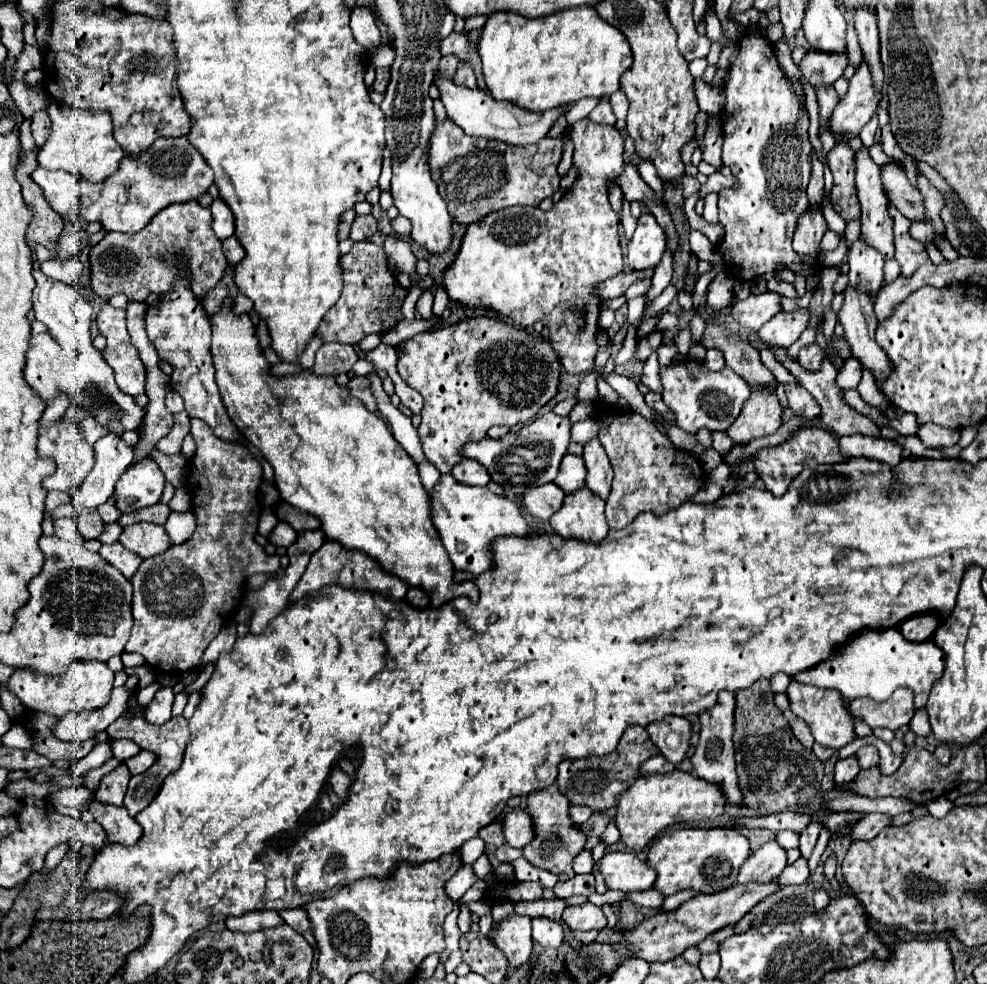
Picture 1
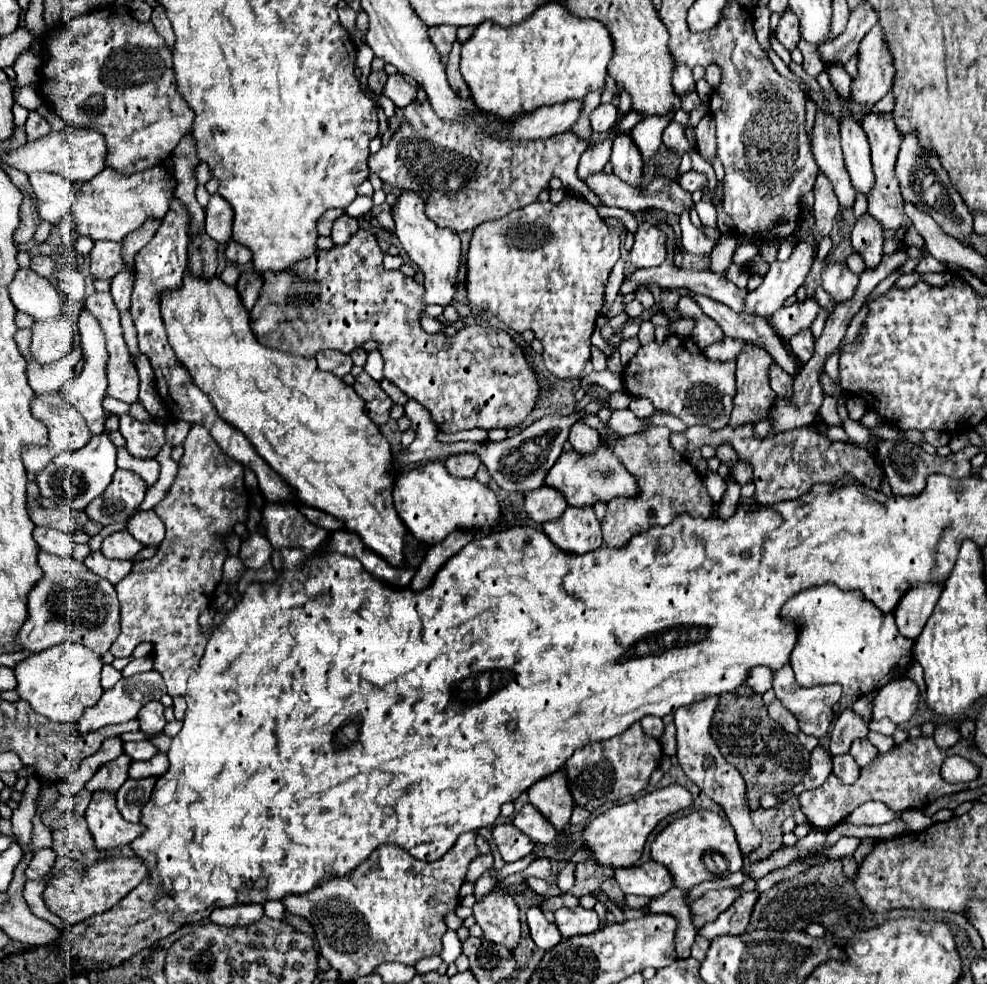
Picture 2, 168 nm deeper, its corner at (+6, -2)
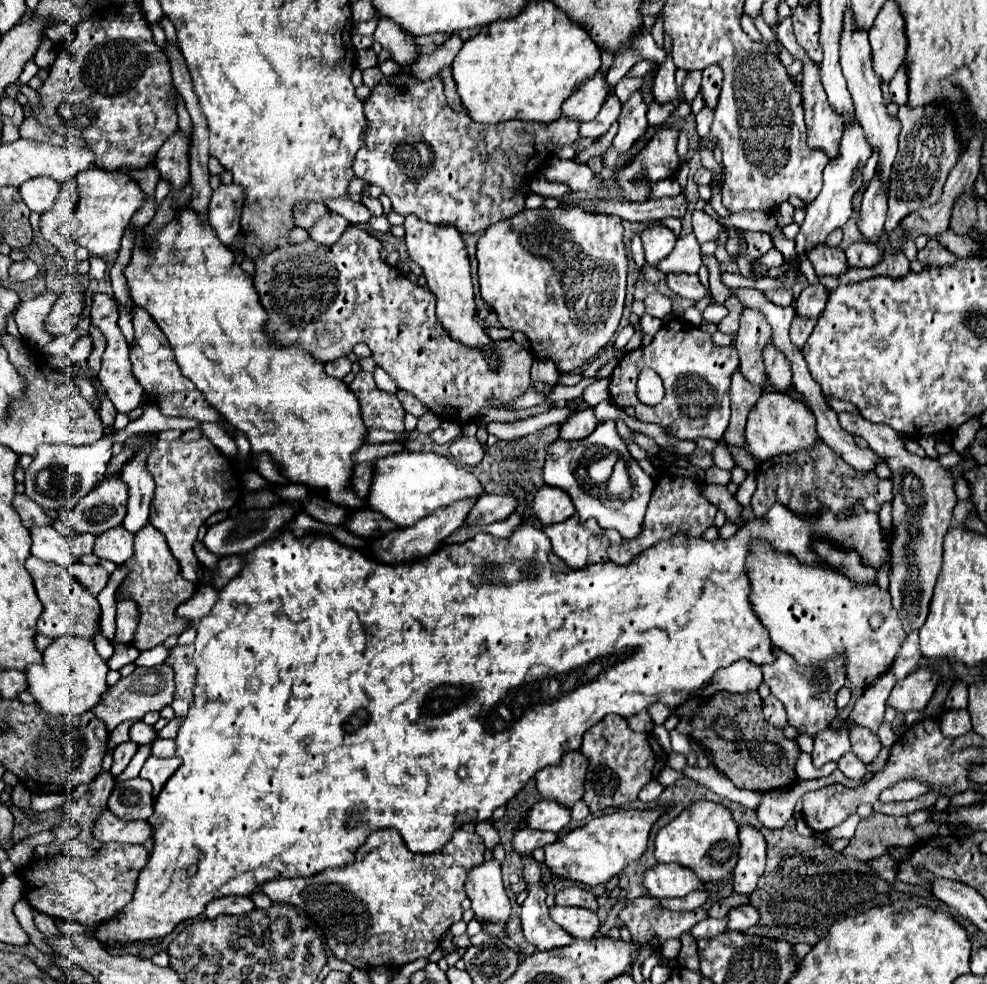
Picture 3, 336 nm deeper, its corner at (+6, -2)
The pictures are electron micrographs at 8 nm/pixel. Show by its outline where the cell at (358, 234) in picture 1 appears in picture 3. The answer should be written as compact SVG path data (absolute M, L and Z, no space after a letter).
M330 214L330 216L322 216L322 220L318 220L318 224L314 224L314 228L308 228L308 234L318 244L334 244L342 236L346 226L348 226L348 222L342 216Z

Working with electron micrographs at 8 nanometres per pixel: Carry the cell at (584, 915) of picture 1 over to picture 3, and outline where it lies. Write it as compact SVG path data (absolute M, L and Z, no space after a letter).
M552 906L550 918L560 924L566 932L570 932L574 938L590 940L596 936L600 928L600 920L596 912L584 910L584 908L566 908L566 906Z

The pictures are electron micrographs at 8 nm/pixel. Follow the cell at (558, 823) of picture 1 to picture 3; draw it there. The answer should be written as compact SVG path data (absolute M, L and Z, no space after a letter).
M566 752L558 766L546 766L536 774L536 788L542 798L556 800L572 808L584 792L586 756L582 752Z

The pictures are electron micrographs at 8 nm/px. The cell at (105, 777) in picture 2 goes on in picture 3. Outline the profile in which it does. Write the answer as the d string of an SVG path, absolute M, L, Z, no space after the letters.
M132 740L120 744L120 746L114 750L114 762L112 762L112 768L110 768L114 776L120 776L120 774L124 772L124 768L128 766L128 762L132 760L132 756L134 756L136 750L138 750L138 744L132 742Z

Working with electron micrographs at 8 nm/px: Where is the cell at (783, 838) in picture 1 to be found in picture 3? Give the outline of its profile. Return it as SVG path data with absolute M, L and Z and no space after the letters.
M857 813L850 815L840 825L828 831L828 839L844 838L850 840L854 836L854 833L860 820L861 818Z

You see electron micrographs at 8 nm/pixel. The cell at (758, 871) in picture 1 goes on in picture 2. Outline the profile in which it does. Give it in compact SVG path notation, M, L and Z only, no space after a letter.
M730 886L730 888L722 888L722 890L708 890L704 896L700 896L698 900L694 900L690 904L694 926L702 928L710 920L716 920L718 914L724 912L734 900L738 900L740 894L744 894L740 886Z

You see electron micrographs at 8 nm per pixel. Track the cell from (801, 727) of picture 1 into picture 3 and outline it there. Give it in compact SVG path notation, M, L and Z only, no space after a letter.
M772 694L764 700L764 716L766 716L766 722L772 726L778 726L778 728L786 726L786 712L782 708L782 702Z

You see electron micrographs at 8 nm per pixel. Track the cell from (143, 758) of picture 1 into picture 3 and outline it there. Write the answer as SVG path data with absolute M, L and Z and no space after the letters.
M150 756L140 772L140 778L146 778L152 786L154 786L154 798L158 798L158 792L162 790L162 786L166 784L166 780L178 770L178 766L182 764L182 760L178 760L178 756L174 758L156 758Z

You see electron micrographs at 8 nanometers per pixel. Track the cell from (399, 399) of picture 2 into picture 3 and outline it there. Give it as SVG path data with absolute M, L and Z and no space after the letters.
M398 390L398 392L396 392L396 398L402 402L404 410L406 410L406 412L410 412L410 414L414 414L416 418L420 418L420 416L426 412L426 406L424 406L420 400L416 400L414 396L410 396L408 392Z

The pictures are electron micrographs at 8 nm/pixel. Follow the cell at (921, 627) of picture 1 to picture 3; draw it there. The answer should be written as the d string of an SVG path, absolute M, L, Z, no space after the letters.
M840 412L840 426L852 436L860 436L868 446L886 460L892 470L894 484L894 504L892 504L892 526L894 544L890 546L890 596L892 606L898 612L906 632L920 630L932 600L932 590L942 568L942 540L952 522L952 508L956 504L954 480L950 470L942 468L932 458L920 458L904 448L902 438L886 424L874 424L860 414Z

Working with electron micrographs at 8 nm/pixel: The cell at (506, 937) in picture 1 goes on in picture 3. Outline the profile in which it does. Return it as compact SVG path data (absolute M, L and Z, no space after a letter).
M486 860L468 870L466 894L476 912L476 920L506 924L510 918L510 900L502 886L500 862Z

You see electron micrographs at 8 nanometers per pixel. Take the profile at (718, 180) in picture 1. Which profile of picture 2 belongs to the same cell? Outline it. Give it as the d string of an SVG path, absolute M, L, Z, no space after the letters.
M600 172L600 174L590 176L590 178L586 180L586 184L600 196L602 204L626 208L626 210L630 210L630 212L638 212L638 210L646 210L646 208L654 208L654 206L656 206L656 208L660 208L660 210L666 210L666 212L670 212L670 214L678 214L678 216L680 216L682 212L686 212L686 210L690 210L690 208L694 206L692 194L686 192L686 190L682 190L678 182L672 182L672 180L668 180L668 178L656 178L656 180L654 180L650 186L646 186L646 188L632 188L630 184L624 184L624 182L618 180L616 176L610 176L610 174Z

